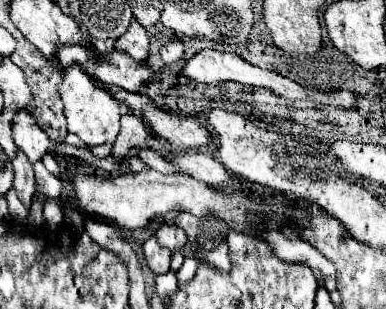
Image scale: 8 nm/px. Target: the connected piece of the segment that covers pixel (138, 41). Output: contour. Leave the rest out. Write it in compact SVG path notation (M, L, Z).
M131 19L127 33L121 35L119 39L115 39L115 47L119 51L125 51L127 55L131 55L135 61L145 61L147 51L149 51L149 37L147 37L143 25L139 25L137 19Z

